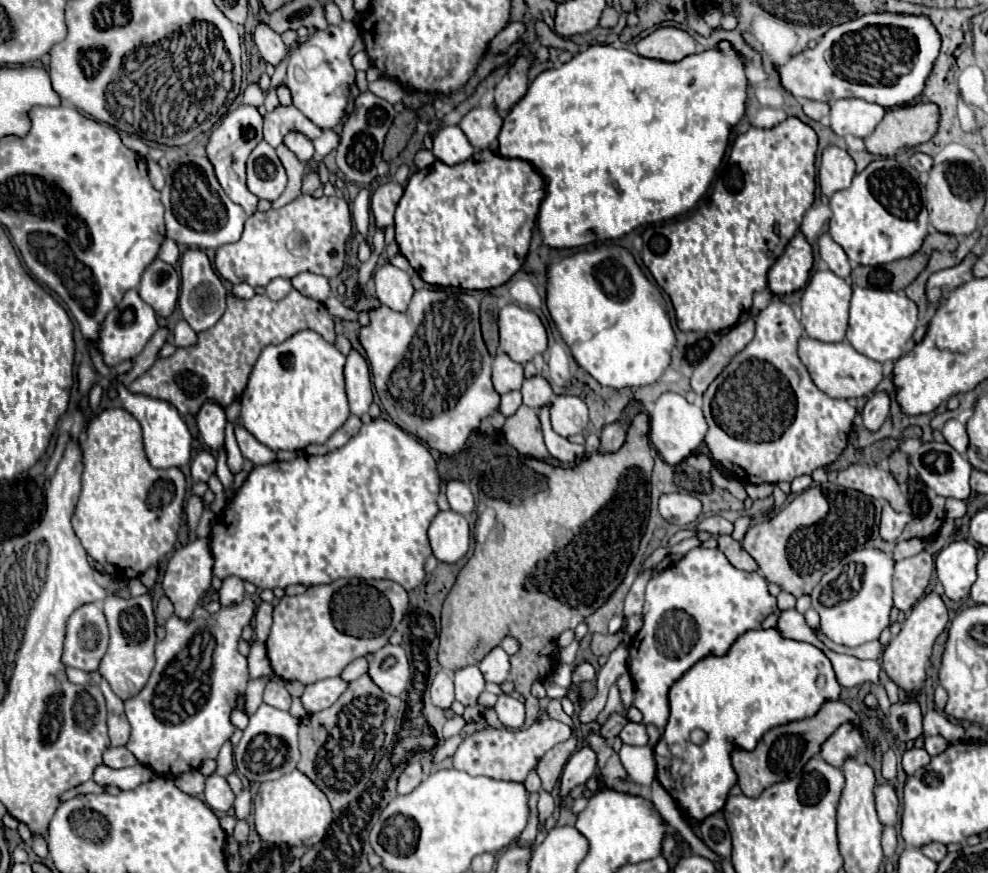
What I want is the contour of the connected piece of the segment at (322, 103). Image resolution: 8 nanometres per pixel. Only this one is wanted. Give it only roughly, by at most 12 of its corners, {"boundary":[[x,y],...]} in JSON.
{"boundary":[[353,22],[317,30],[289,56],[293,106],[319,128],[345,116]]}

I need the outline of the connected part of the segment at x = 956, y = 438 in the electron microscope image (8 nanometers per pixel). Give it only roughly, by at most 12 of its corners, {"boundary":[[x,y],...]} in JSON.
{"boundary":[[949,420],[943,436],[949,446],[965,454],[969,446],[965,424]]}

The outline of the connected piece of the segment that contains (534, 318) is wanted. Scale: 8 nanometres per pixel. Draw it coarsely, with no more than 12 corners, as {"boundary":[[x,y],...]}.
{"boundary":[[517,304],[499,312],[505,354],[525,364],[547,348],[539,316]]}

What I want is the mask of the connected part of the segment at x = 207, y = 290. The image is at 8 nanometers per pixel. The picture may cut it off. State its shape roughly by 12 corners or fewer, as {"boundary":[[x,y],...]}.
{"boundary":[[207,254],[181,256],[183,318],[195,332],[225,312],[225,286]]}

